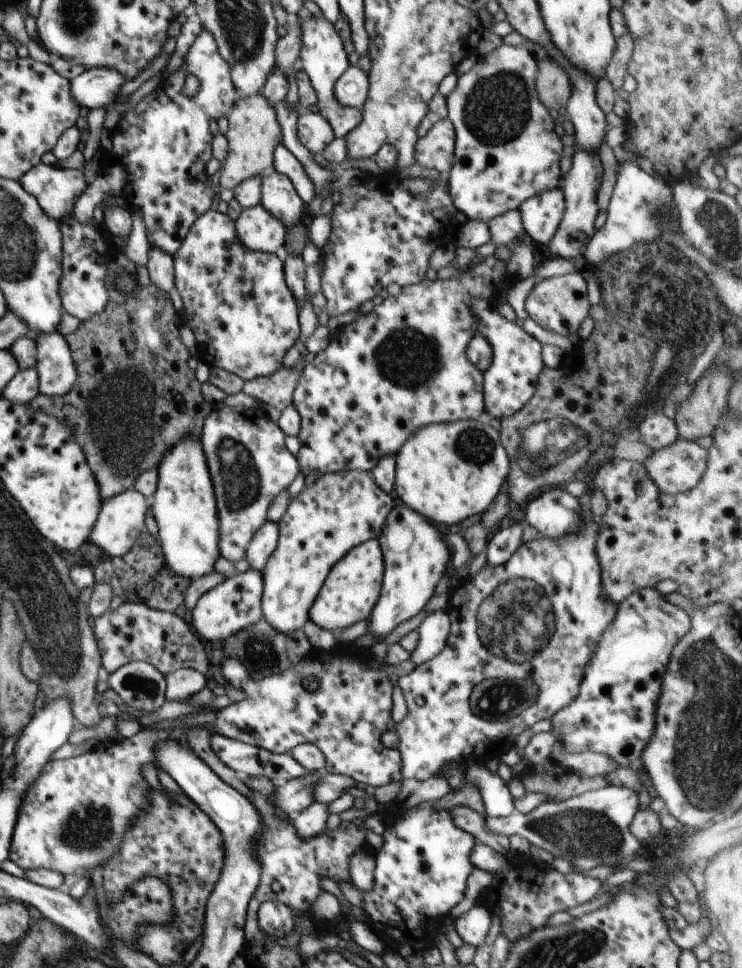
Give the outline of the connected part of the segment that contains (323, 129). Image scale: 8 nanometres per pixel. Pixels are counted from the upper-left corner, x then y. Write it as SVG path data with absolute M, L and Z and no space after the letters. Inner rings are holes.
M302 110L298 116L297 134L300 143L314 155L321 154L335 140L330 122L320 113L308 110Z

